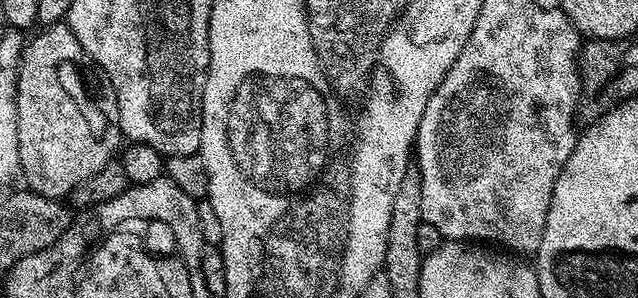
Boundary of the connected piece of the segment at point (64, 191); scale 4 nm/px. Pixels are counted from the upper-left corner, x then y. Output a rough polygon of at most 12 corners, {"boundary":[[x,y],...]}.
{"boundary":[[64,22],[24,44],[17,128],[24,186],[72,196],[118,147],[87,127],[55,65],[87,63]]}

